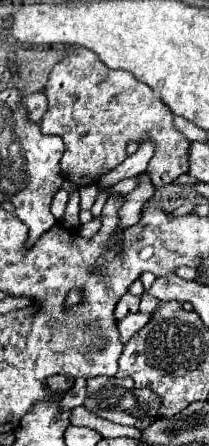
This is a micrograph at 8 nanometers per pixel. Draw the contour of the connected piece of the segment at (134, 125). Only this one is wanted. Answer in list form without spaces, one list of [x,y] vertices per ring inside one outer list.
[[[72,48],[50,72],[46,82],[48,112],[40,122],[42,132],[58,134],[64,140],[60,168],[64,178],[76,186],[88,186],[100,174],[116,168],[128,154],[128,142],[154,140],[154,160],[148,164],[156,188],[170,184],[188,172],[190,142],[174,128],[172,112],[152,94],[152,88],[138,82],[130,72],[110,70],[88,48]]]

